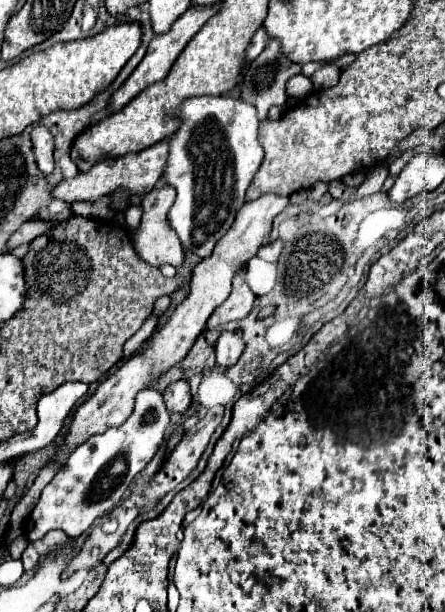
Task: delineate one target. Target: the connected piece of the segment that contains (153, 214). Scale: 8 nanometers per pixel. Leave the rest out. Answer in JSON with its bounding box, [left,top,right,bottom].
[130,184,184,268]

